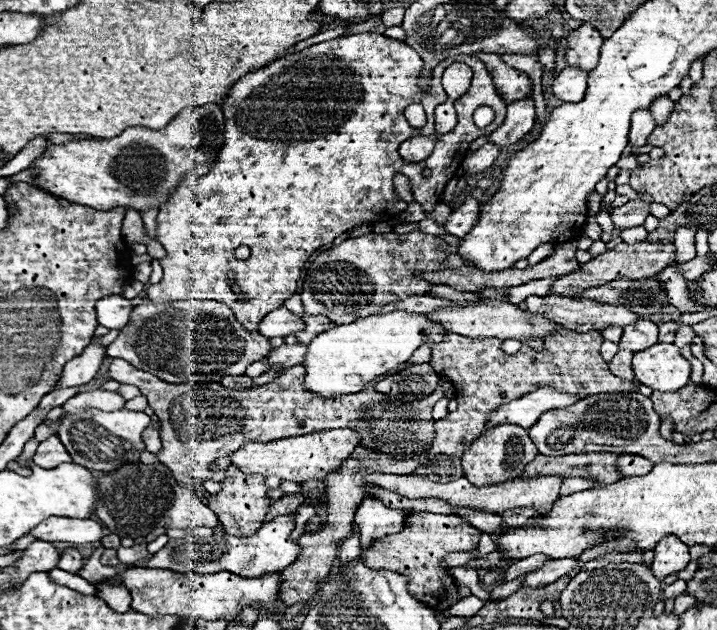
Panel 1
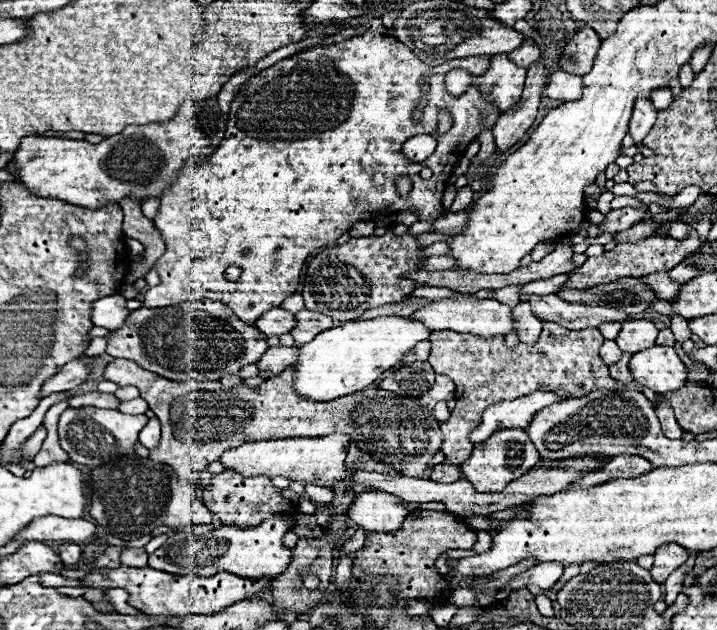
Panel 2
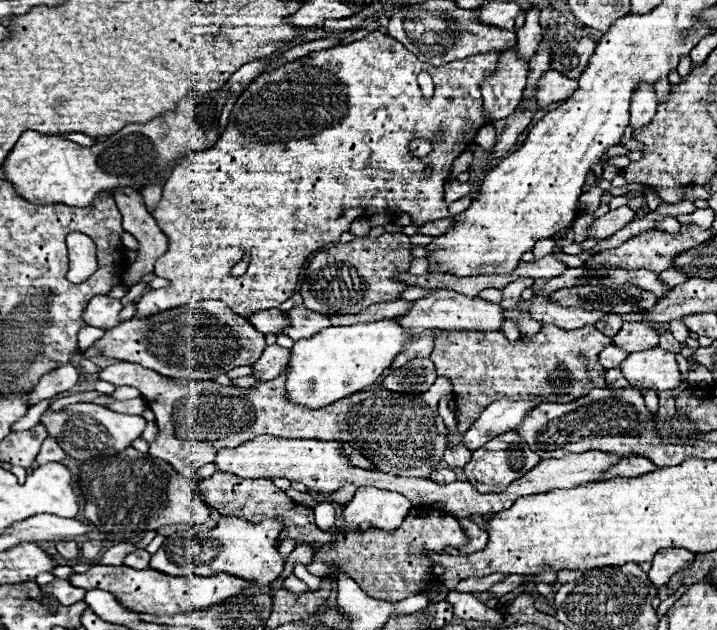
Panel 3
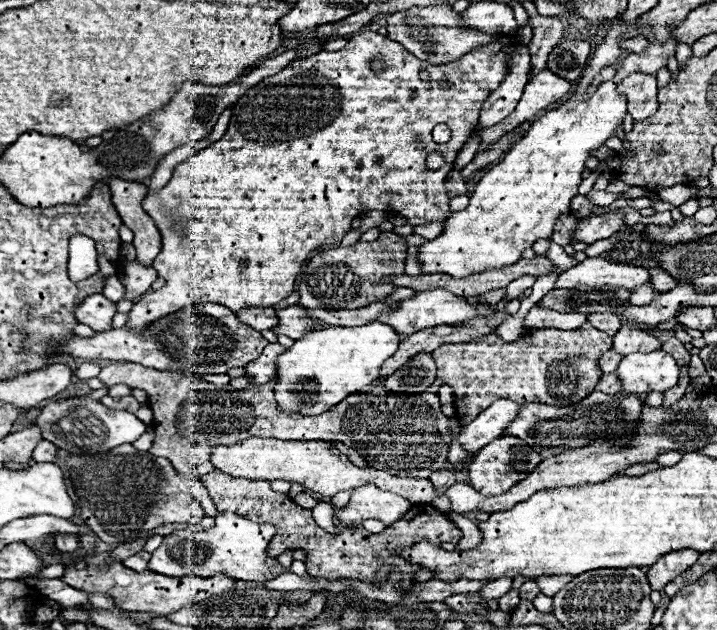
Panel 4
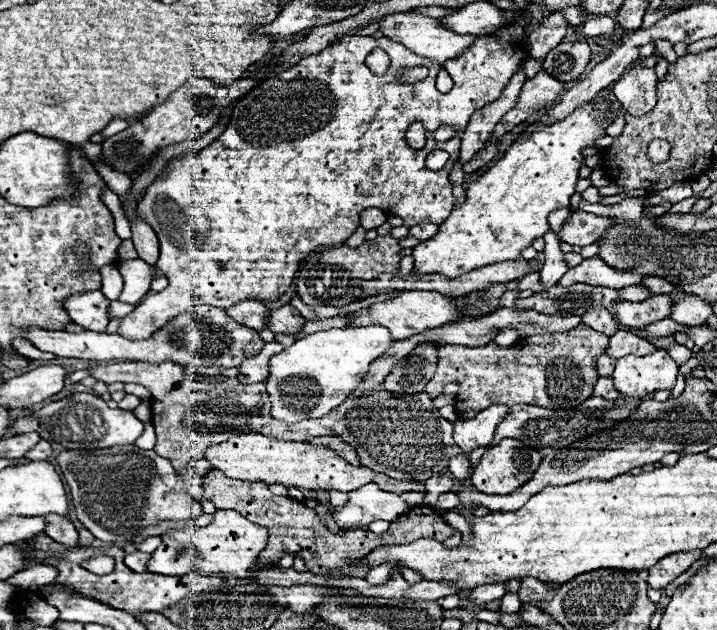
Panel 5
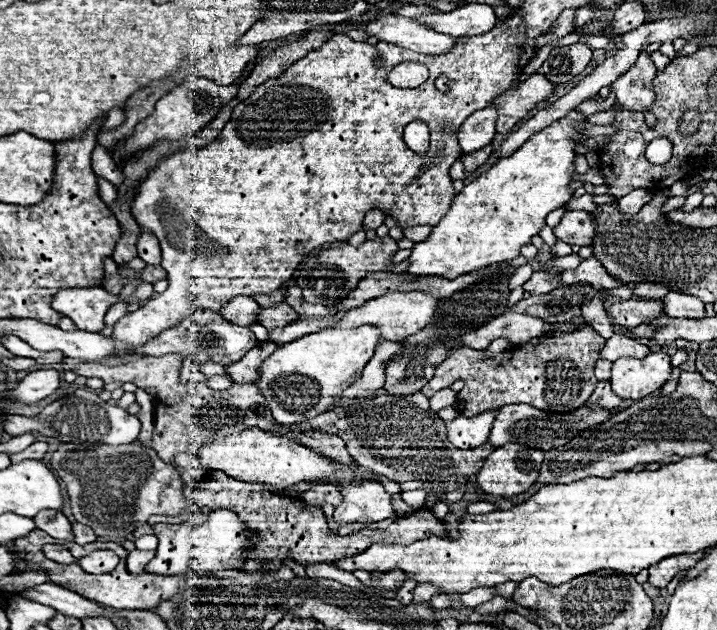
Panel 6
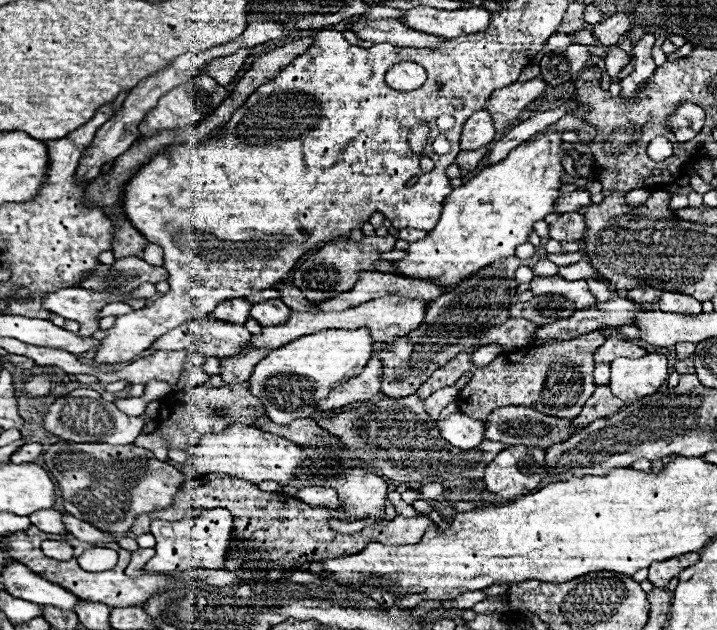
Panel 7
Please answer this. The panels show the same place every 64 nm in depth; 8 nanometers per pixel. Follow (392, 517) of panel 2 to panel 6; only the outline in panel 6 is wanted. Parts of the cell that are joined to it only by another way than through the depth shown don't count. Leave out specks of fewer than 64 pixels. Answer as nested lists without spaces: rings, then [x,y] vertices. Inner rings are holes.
[[[368,480],[364,484],[340,488],[340,492],[344,502],[334,510],[334,520],[338,524],[370,524],[394,516],[392,496],[384,492],[378,482]]]

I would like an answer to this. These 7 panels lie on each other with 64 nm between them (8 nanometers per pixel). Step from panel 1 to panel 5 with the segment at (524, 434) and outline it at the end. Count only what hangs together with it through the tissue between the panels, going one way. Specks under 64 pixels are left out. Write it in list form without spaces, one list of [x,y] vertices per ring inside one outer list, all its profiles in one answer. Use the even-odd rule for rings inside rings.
[[[502,440],[500,444],[494,444],[494,446],[486,448],[480,462],[472,468],[470,482],[476,490],[488,492],[488,494],[514,492],[516,488],[526,484],[528,478],[532,478],[532,474],[540,466],[540,460],[542,460],[542,454],[536,452],[534,448],[528,448],[528,446],[520,444],[520,440]]]

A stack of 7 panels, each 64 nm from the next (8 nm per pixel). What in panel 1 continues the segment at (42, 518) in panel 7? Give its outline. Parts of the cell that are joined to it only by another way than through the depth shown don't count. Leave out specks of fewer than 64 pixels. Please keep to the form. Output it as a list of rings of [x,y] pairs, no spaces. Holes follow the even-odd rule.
[[[66,548],[58,560],[58,568],[64,572],[78,572],[84,566],[84,558],[76,548]]]

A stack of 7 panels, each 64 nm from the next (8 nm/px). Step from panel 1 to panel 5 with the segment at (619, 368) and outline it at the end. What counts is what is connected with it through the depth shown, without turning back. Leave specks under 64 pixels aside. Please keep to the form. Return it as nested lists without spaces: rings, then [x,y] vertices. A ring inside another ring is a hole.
[[[608,376],[608,378],[600,378],[598,382],[596,382],[596,388],[594,388],[594,396],[604,396],[604,398],[608,398],[608,400],[616,400],[620,394],[614,390],[614,382],[612,382],[612,378]]]

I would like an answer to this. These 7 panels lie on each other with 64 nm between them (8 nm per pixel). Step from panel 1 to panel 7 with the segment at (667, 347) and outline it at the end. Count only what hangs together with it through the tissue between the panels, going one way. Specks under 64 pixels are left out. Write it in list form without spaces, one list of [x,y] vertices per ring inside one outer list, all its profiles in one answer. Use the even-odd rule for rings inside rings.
[[[646,354],[642,358],[616,358],[612,364],[610,390],[624,402],[654,394],[668,378],[668,358]]]

